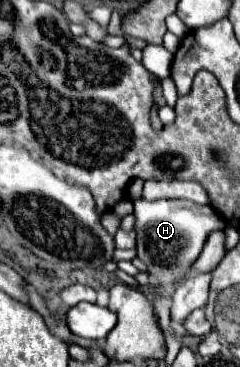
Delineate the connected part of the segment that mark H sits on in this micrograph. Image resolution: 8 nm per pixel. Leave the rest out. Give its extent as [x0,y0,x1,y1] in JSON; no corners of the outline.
[134,199,224,283]

